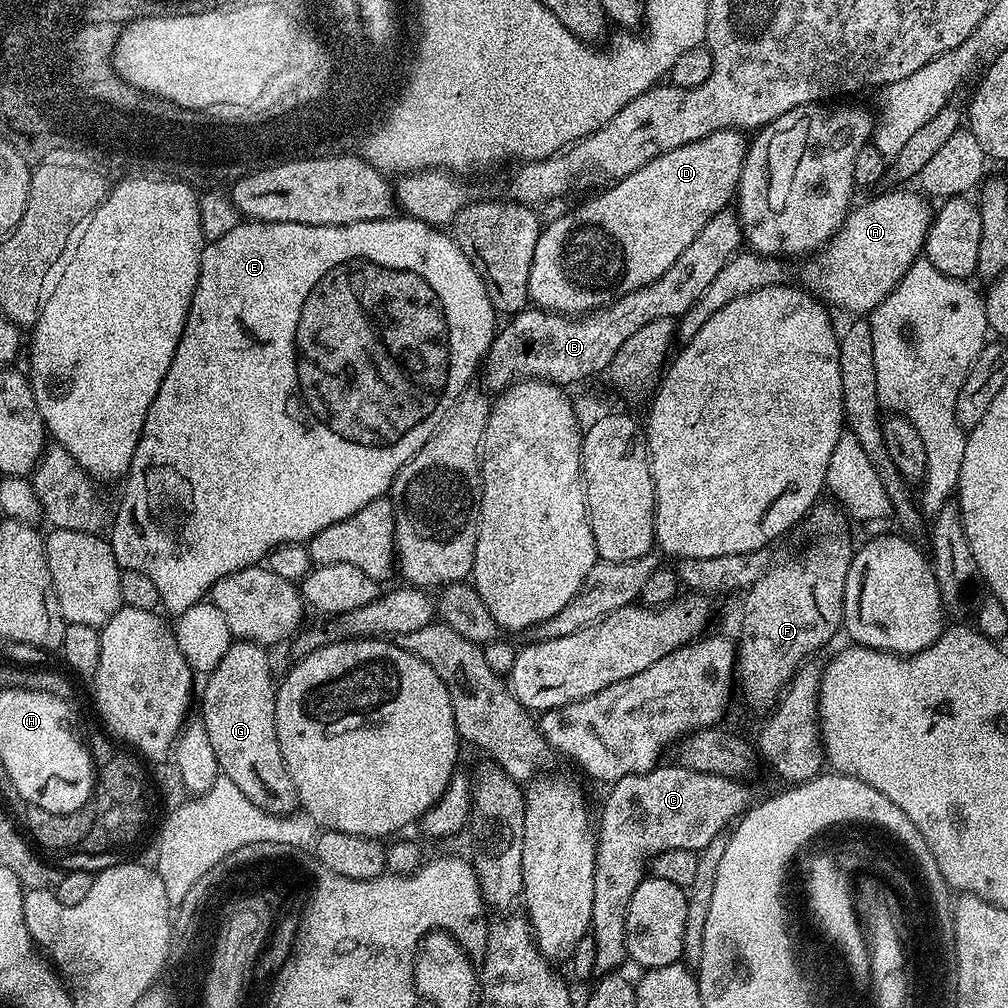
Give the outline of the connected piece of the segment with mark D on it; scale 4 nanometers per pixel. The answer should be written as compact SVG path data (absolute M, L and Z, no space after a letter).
M727 128L721 132L710 134L698 142L683 144L678 150L670 150L666 154L654 157L650 162L646 162L646 166L634 170L634 174L624 176L615 181L611 185L613 188L608 188L605 192L600 192L597 196L590 197L585 204L580 204L577 208L572 208L569 212L562 213L557 220L552 220L549 224L547 221L540 229L538 246L534 246L534 262L530 262L529 301L535 307L543 308L545 312L555 312L569 318L579 318L587 313L595 312L597 308L607 308L609 304L613 304L618 298L622 298L642 286L652 284L658 278L662 278L662 274L666 274L666 270L670 270L670 266L674 266L674 262L678 262L678 254L682 254L682 250L686 250L686 246L690 246L690 242L694 242L694 238L698 238L698 234L706 226L706 222L710 222L710 218L714 214L725 211L729 207L728 199L731 196L733 199L737 195L742 166L748 153L749 143L749 137L743 131Z

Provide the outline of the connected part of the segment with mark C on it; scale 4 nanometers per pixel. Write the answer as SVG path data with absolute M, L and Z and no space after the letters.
M657 766L649 772L634 772L632 775L615 781L611 785L612 788L608 792L608 797L604 800L604 809L600 812L600 828L595 833L596 842L596 865L594 866L594 910L592 911L592 927L590 934L596 943L594 950L594 966L596 972L600 974L612 974L617 971L616 968L620 963L625 963L628 951L626 950L626 906L630 902L630 894L634 894L634 890L640 885L640 881L645 879L646 865L651 861L652 857L657 856L660 852L669 852L670 850L686 850L687 852L696 852L701 848L705 848L710 842L714 842L716 836L721 835L739 817L748 811L753 803L754 797L752 792L747 788L747 783L731 780L730 777L711 776L709 773L692 772L690 769L673 766L673 768L664 768L665 766Z

